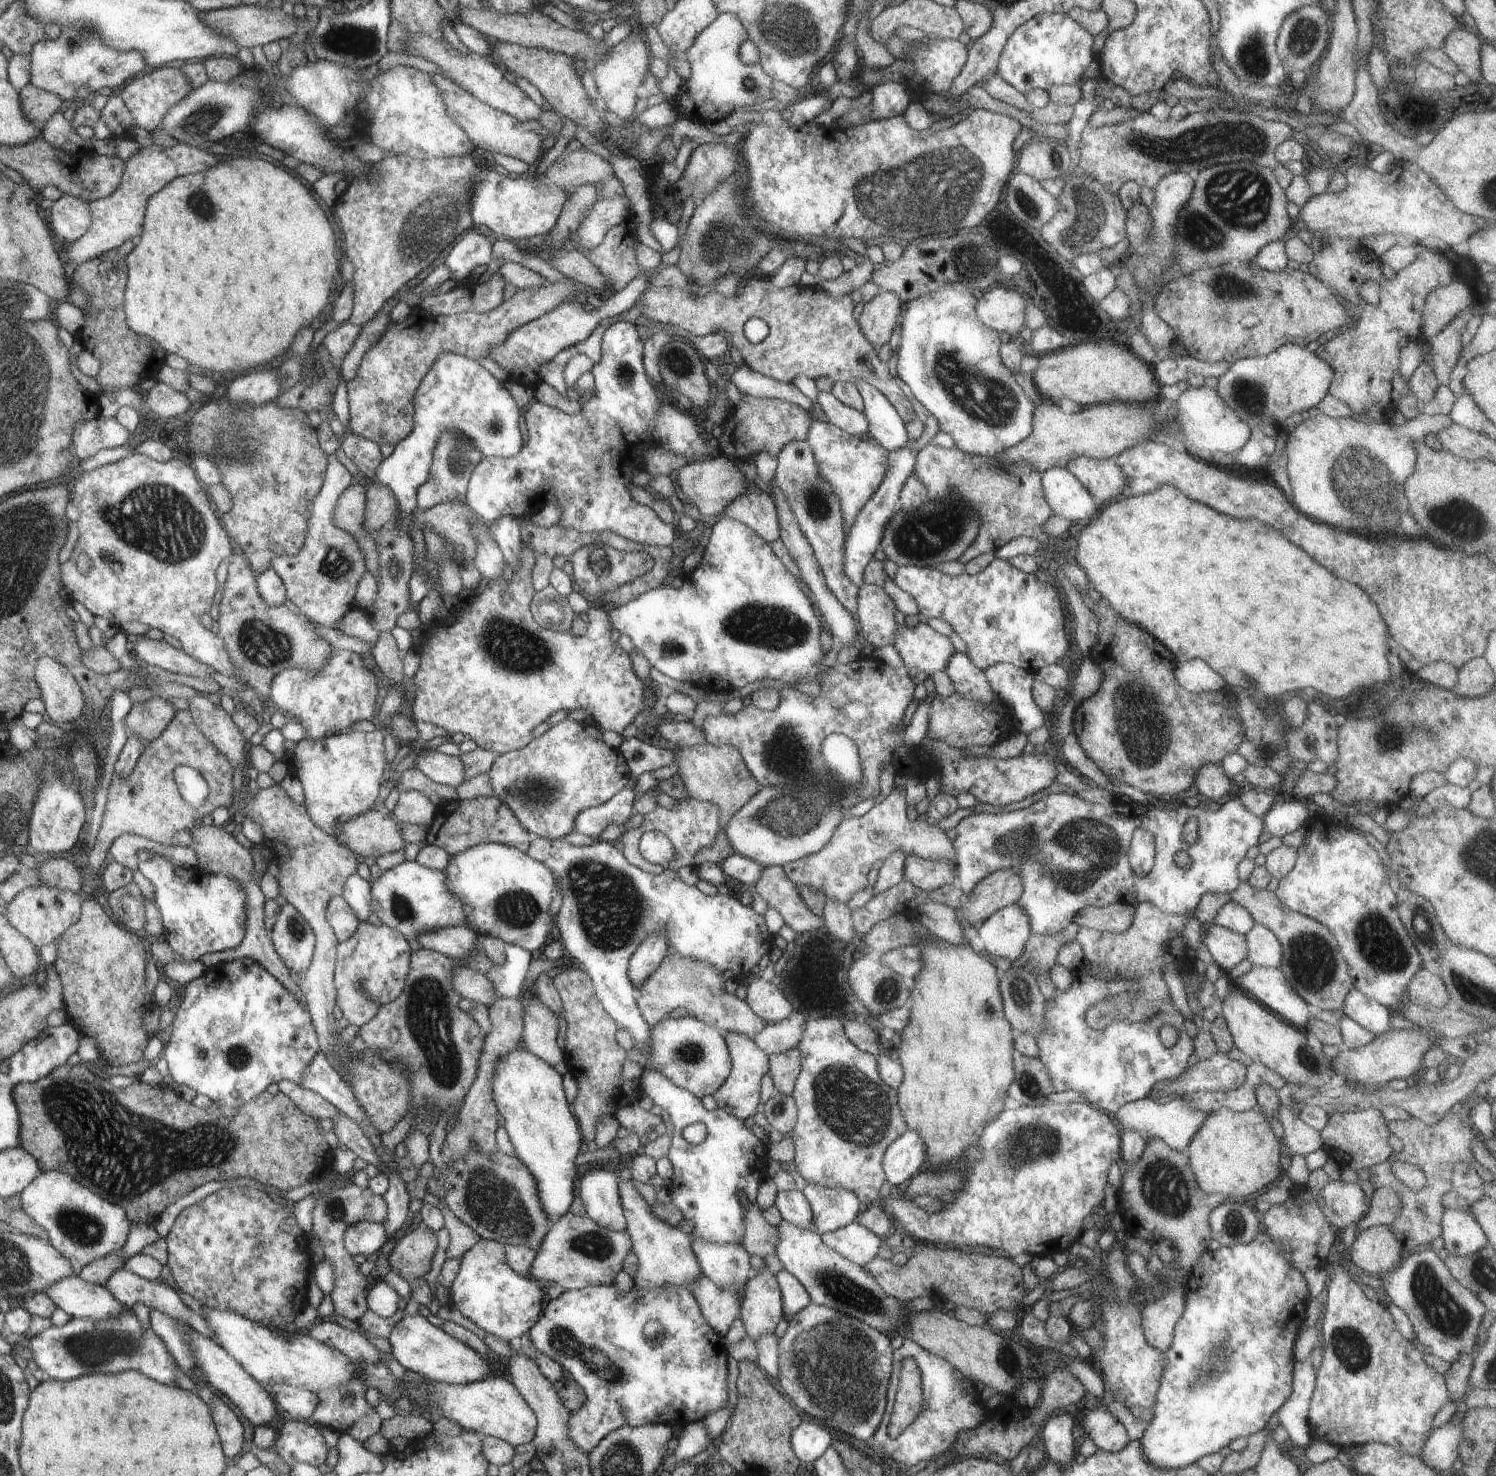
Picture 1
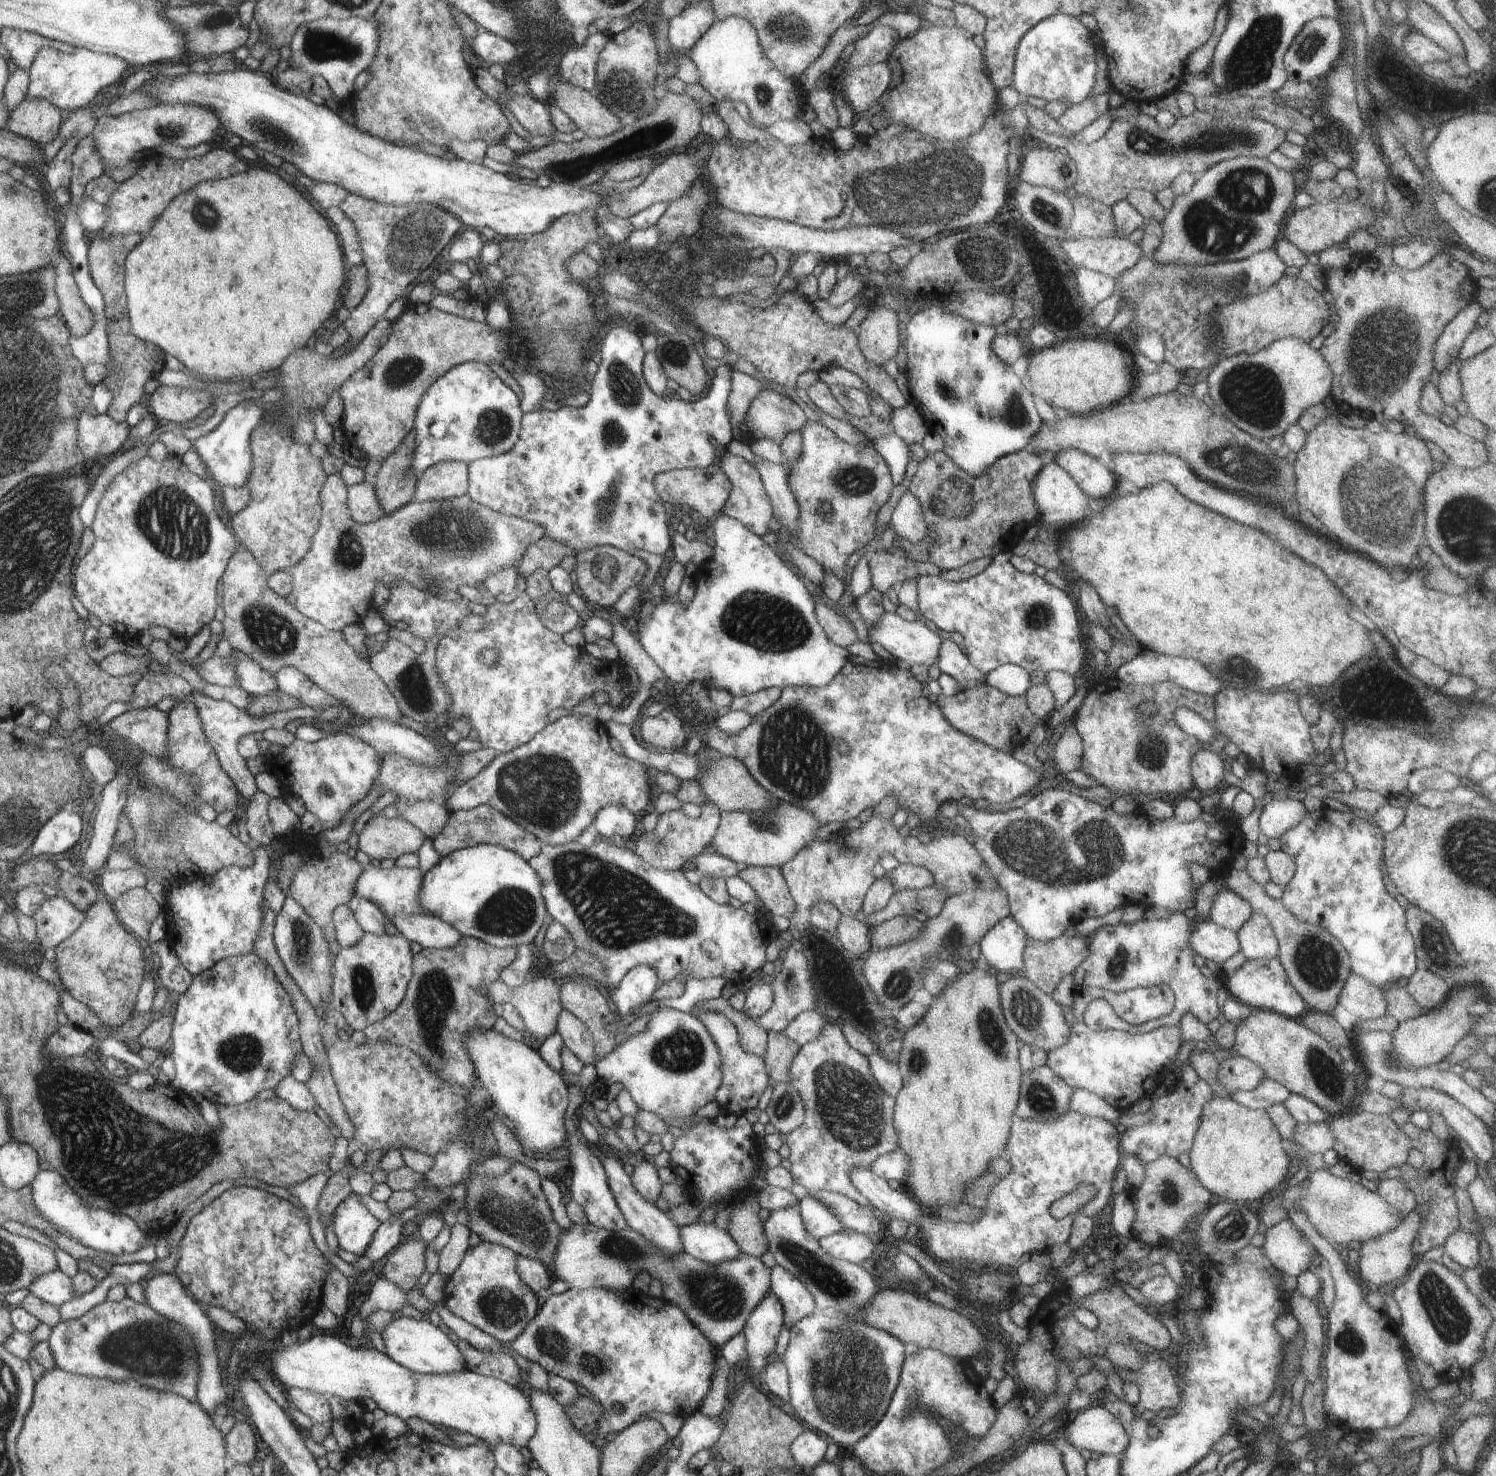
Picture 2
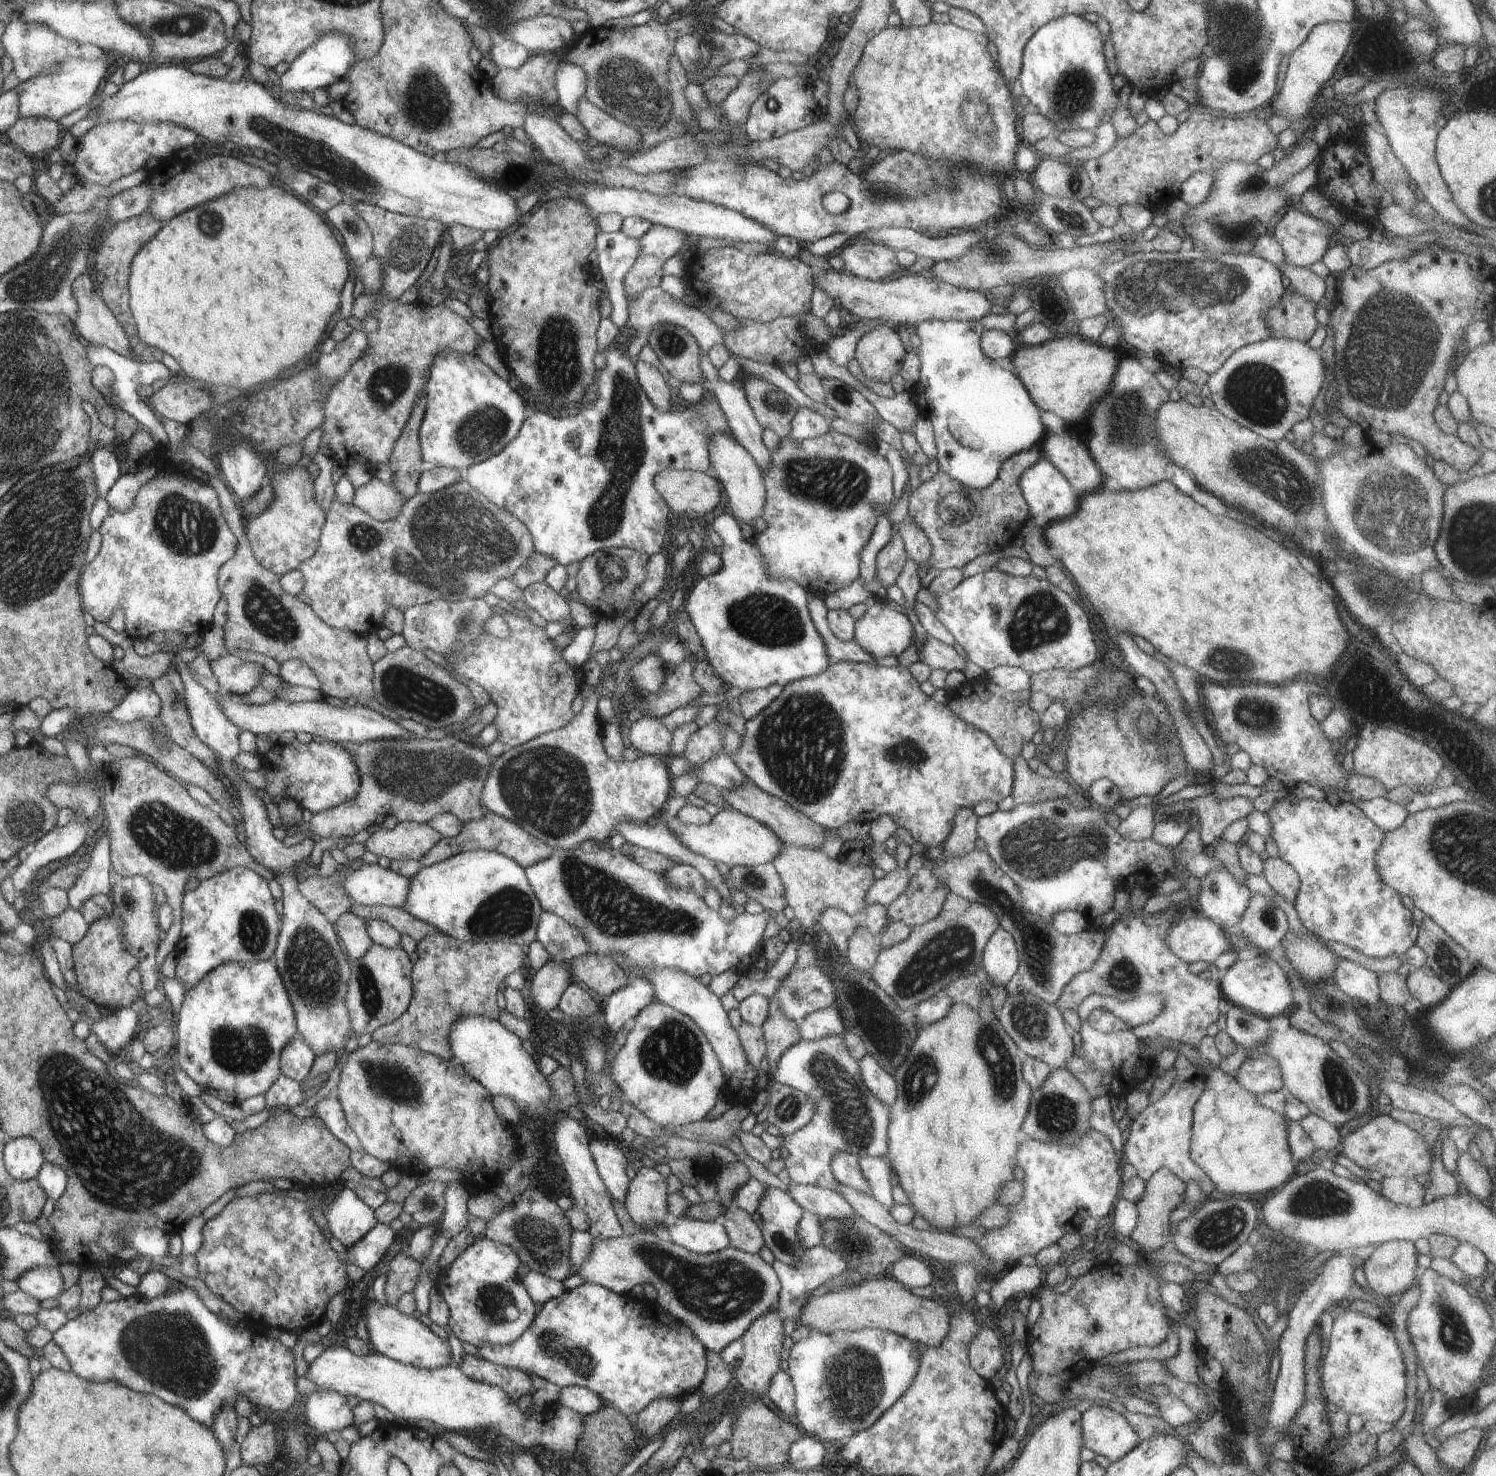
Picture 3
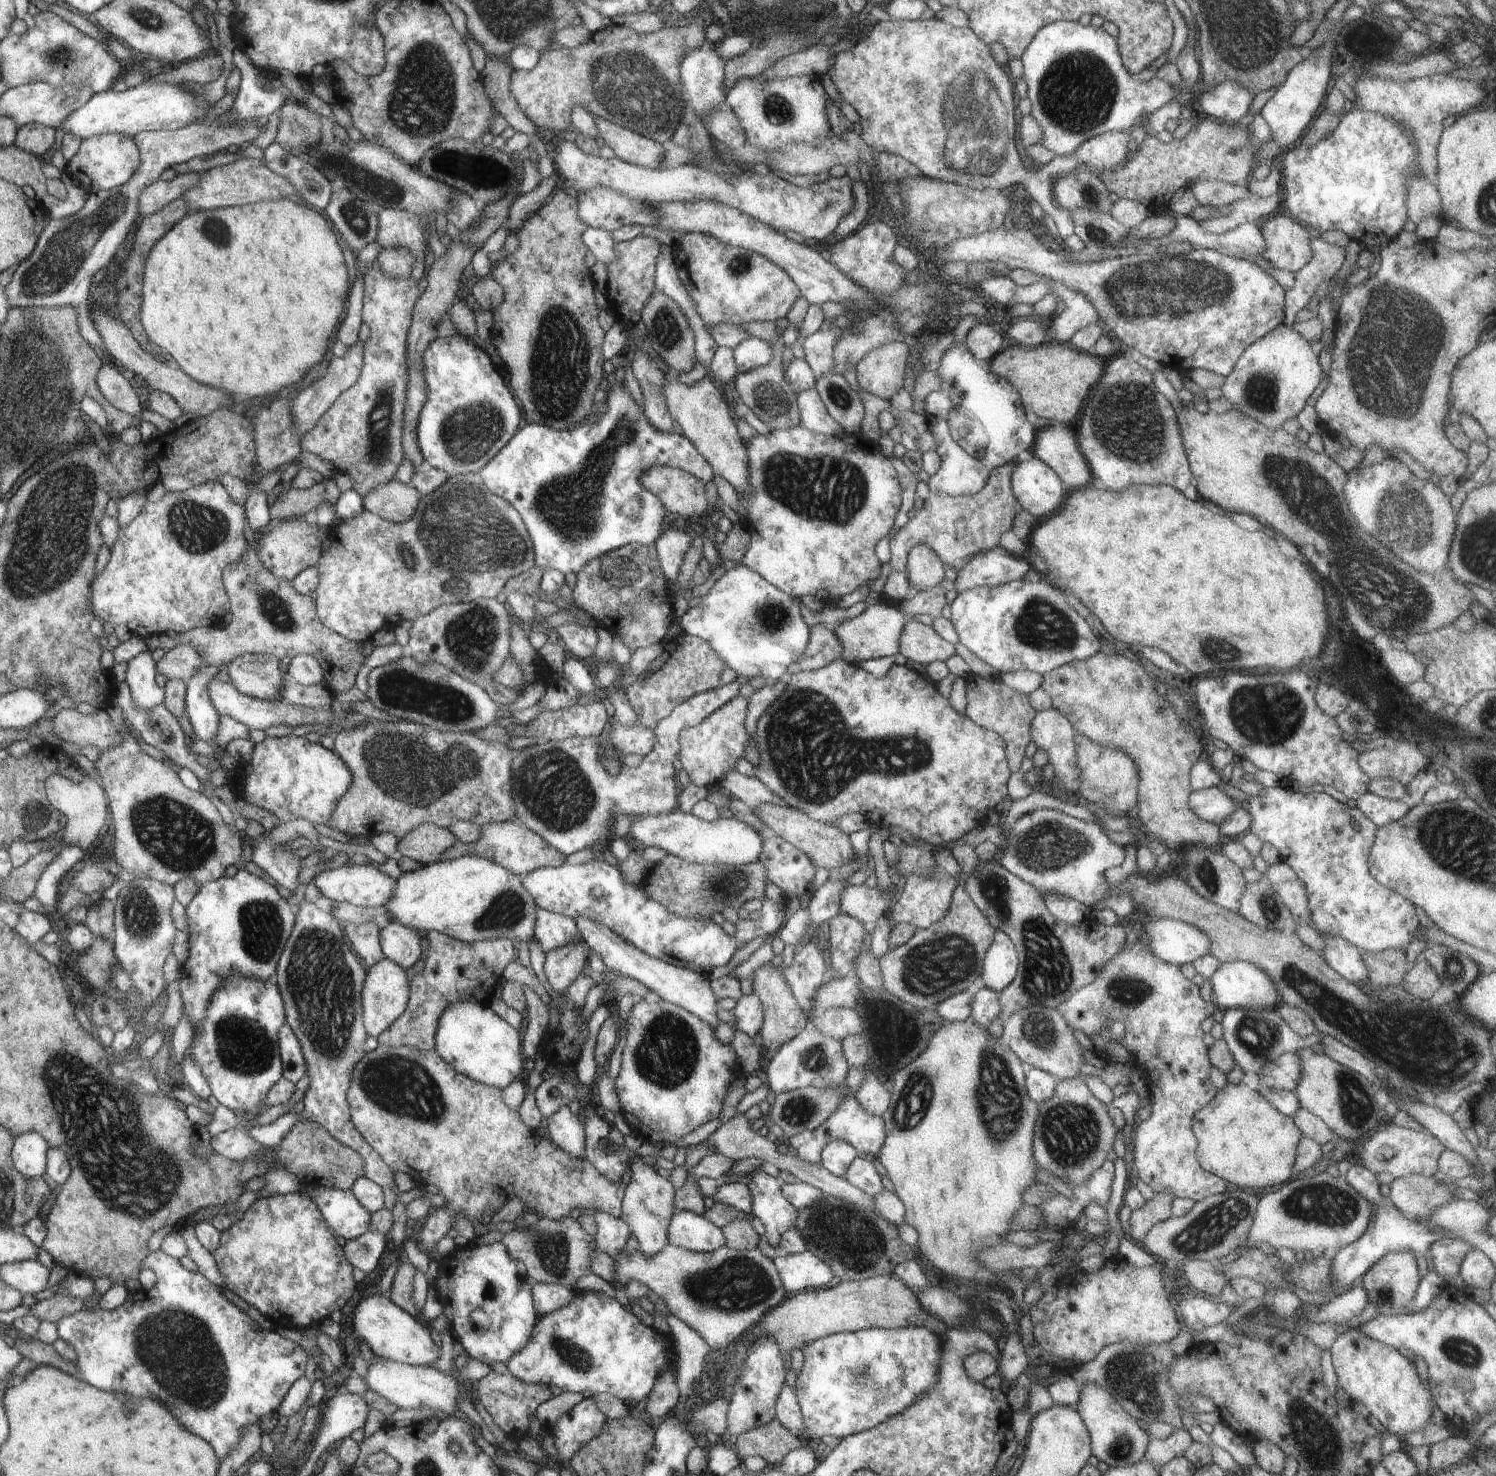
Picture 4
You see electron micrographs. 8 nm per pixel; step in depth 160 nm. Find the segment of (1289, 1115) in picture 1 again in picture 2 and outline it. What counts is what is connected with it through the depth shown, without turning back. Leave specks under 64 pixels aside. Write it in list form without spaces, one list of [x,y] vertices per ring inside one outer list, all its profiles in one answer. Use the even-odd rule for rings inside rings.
[[[1330,1119],[1317,1123],[1298,1123],[1295,1142],[1312,1154],[1324,1154],[1335,1145],[1335,1136],[1330,1130]]]

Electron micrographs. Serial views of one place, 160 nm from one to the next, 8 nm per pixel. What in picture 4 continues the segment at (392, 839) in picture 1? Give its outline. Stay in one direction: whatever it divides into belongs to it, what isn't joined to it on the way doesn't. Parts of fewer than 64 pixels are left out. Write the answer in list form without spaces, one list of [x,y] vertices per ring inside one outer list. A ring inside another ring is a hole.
[[[424,823],[399,840],[398,856],[409,856],[422,864],[436,863],[456,844],[456,835],[448,828]]]

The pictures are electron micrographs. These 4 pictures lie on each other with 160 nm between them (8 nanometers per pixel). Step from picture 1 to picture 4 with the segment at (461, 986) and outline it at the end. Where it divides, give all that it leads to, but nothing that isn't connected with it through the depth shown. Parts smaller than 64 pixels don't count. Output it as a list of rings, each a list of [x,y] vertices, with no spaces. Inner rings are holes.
[[[586,941],[568,943],[545,953],[543,969],[544,981],[550,992],[566,991],[576,977],[589,970],[589,957],[592,950]]]

